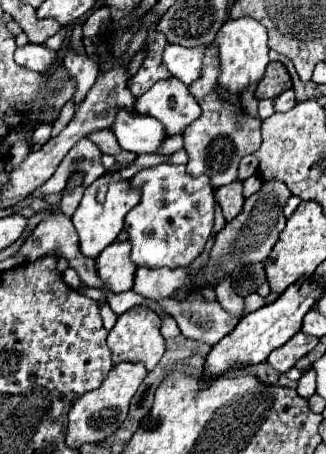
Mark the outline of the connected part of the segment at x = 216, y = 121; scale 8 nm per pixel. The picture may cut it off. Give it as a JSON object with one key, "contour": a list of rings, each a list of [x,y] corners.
{"contour":[[[211,44],[207,46],[201,80],[195,80],[189,86],[189,92],[201,104],[203,114],[183,132],[183,138],[185,138],[185,150],[189,154],[187,174],[195,178],[207,176],[213,188],[221,188],[237,180],[237,168],[241,158],[253,154],[261,146],[261,120],[249,114],[241,114],[233,104],[225,100],[221,102],[221,98],[215,94],[215,86],[217,86],[217,48],[215,44]]]}

